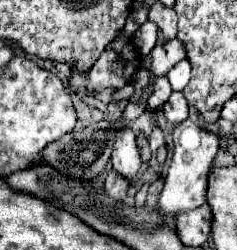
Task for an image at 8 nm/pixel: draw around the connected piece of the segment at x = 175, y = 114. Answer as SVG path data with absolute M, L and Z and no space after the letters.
M173 93L163 107L163 113L167 119L187 119L189 113L187 113L187 101L183 93Z

